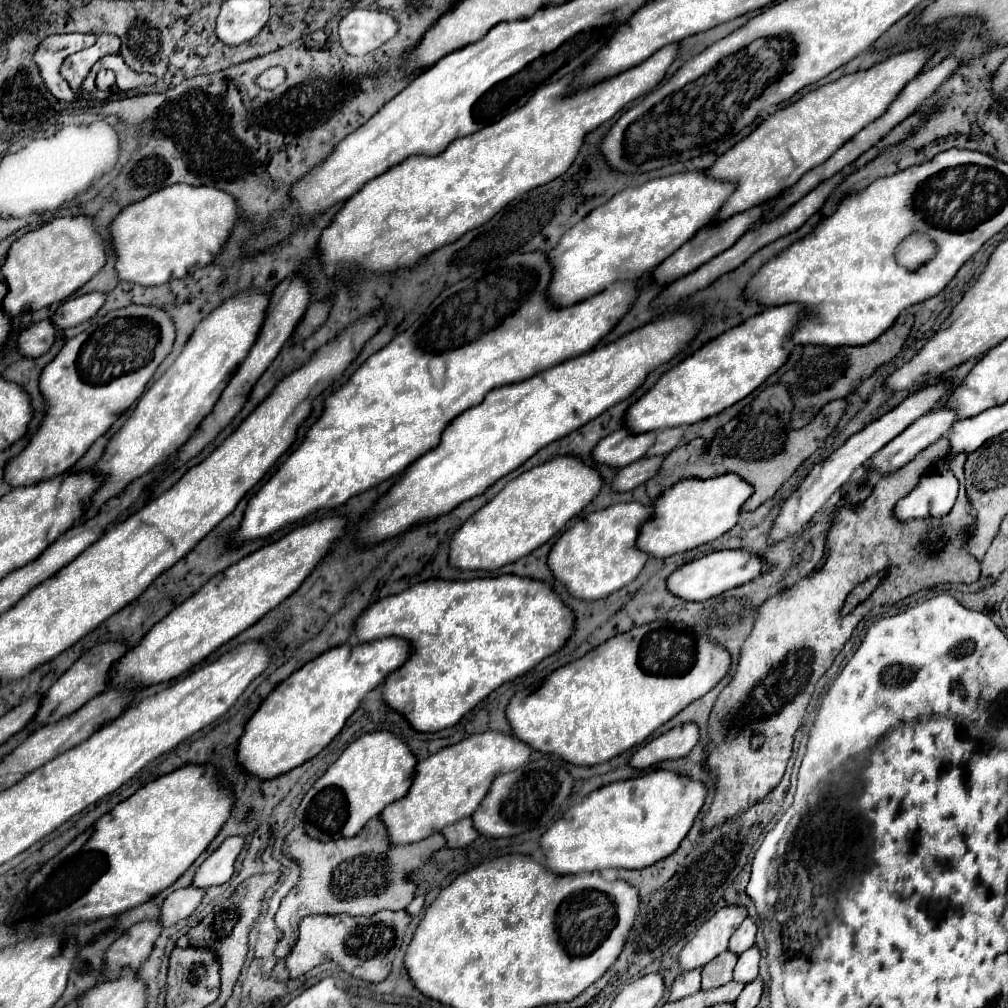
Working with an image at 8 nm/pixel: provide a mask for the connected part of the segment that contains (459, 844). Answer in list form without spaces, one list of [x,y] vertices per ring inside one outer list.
[[[464,818],[464,820],[460,820],[460,822],[452,824],[452,826],[446,826],[442,830],[442,834],[446,836],[450,848],[464,848],[464,846],[472,844],[480,836],[478,830],[474,828],[472,818]]]

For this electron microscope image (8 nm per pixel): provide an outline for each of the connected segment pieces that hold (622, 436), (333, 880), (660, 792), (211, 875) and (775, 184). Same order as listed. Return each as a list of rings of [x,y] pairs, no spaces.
[[[620,428],[598,442],[592,456],[598,464],[608,464],[614,468],[624,468],[640,458],[654,446],[656,432],[646,434],[632,434],[626,428]]]
[[[372,818],[358,836],[340,838],[336,842],[316,842],[314,838],[308,838],[308,834],[304,834],[302,826],[296,826],[284,842],[284,854],[302,864],[302,878],[288,892],[276,912],[276,926],[284,932],[284,938],[278,942],[276,956],[284,958],[290,954],[298,940],[298,922],[304,916],[342,912],[350,916],[362,916],[374,914],[384,908],[404,910],[414,900],[414,892],[418,888],[410,880],[410,874],[444,846],[446,842],[440,832],[410,846],[396,846],[390,842],[386,826],[380,818]]]
[[[660,768],[606,784],[572,806],[544,832],[540,846],[546,854],[546,866],[556,874],[580,874],[604,868],[638,870],[656,864],[678,850],[704,806],[706,794],[704,782]]]
[[[244,836],[226,838],[220,844],[220,848],[210,858],[206,858],[206,862],[198,868],[192,884],[198,888],[202,888],[202,886],[210,888],[210,886],[218,886],[218,884],[228,882],[234,874],[234,862],[244,846],[246,846]]]
[[[930,42],[922,48],[894,54],[868,70],[840,76],[830,84],[810,90],[800,100],[768,116],[750,136],[732,146],[712,168],[708,168],[708,174],[714,178],[738,184],[736,192],[722,206],[716,220],[724,220],[776,198],[784,188],[794,186],[808,170],[826,162],[826,158],[830,158],[844,142],[884,114],[890,102],[922,72],[938,48],[940,42]]]

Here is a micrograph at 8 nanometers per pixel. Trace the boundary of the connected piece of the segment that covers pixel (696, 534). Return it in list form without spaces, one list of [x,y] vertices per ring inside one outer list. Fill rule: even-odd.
[[[724,474],[708,480],[692,478],[678,482],[654,502],[654,514],[640,530],[638,548],[646,550],[654,558],[666,558],[712,542],[736,526],[740,508],[752,496],[752,492],[754,488],[738,474]]]

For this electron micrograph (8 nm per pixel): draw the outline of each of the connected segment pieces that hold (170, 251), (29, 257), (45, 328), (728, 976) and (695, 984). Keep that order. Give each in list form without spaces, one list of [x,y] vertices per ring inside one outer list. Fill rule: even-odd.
[[[172,184],[156,194],[124,208],[112,222],[112,240],[118,254],[116,270],[120,280],[140,286],[158,286],[184,278],[192,270],[208,266],[230,238],[238,222],[236,200],[212,186]]]
[[[92,216],[56,218],[38,230],[24,234],[8,252],[2,268],[8,294],[4,310],[12,316],[36,312],[54,302],[64,302],[70,294],[82,288],[106,264],[106,240],[96,232]]]
[[[42,320],[42,322],[34,322],[28,330],[24,330],[18,338],[18,350],[22,356],[42,356],[44,352],[48,352],[56,340],[56,326],[50,320]]]
[[[726,950],[724,954],[720,954],[712,962],[708,962],[702,968],[702,990],[712,990],[712,988],[728,984],[732,980],[732,970],[736,966],[736,960],[738,960],[738,956],[730,954]]]
[[[700,968],[680,974],[680,976],[674,980],[674,984],[672,984],[672,990],[670,990],[670,998],[668,998],[668,1000],[676,1002],[678,998],[692,996],[692,994],[696,994],[698,990],[700,990]]]

